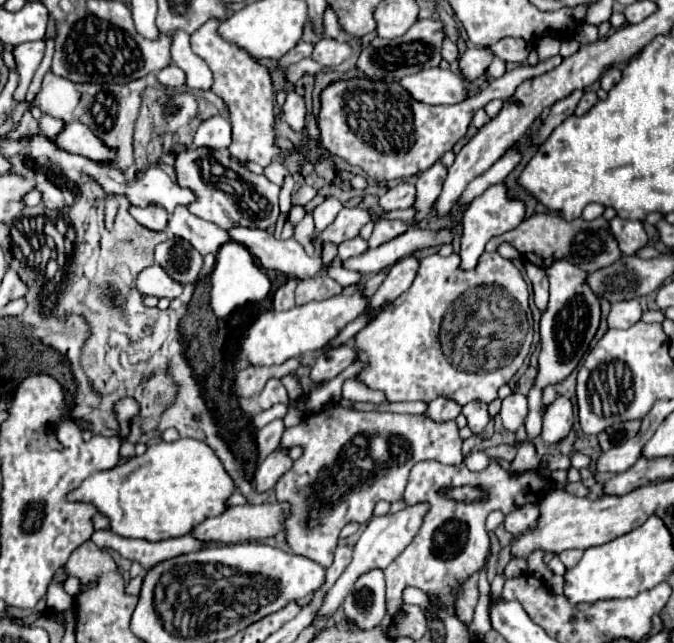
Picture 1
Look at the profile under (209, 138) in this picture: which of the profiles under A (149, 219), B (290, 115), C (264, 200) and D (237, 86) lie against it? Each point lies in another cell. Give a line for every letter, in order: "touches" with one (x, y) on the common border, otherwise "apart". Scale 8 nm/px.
A: apart
B: apart
C: touches (210, 148)
D: touches (231, 130)

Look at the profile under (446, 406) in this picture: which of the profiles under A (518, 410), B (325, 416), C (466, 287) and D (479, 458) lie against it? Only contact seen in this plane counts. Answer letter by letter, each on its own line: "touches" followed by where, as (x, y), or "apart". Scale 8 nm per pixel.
A: apart
B: touches (437, 420)
C: touches (447, 399)
D: apart

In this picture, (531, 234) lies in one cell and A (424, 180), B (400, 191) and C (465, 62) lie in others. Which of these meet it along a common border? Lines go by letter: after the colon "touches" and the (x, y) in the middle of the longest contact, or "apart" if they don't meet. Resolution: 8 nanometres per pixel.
A: apart
B: apart
C: apart

